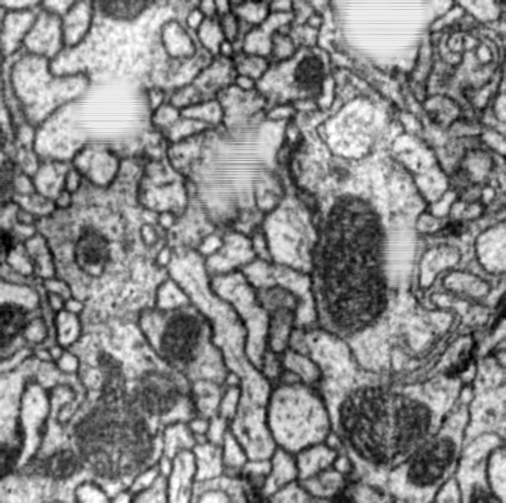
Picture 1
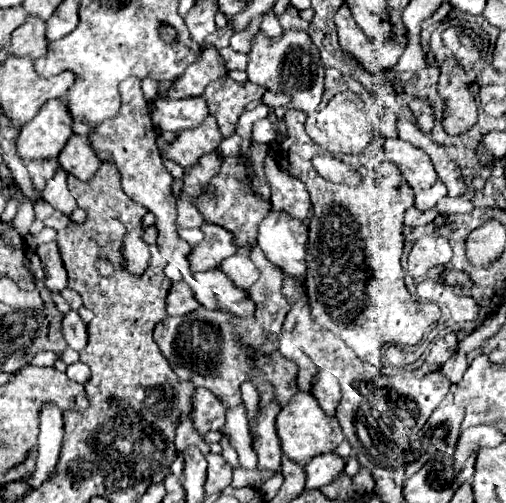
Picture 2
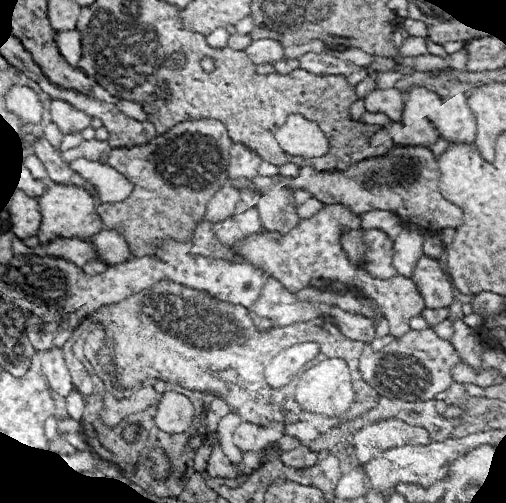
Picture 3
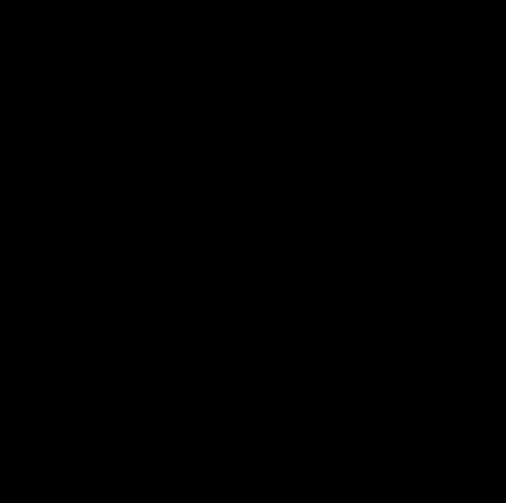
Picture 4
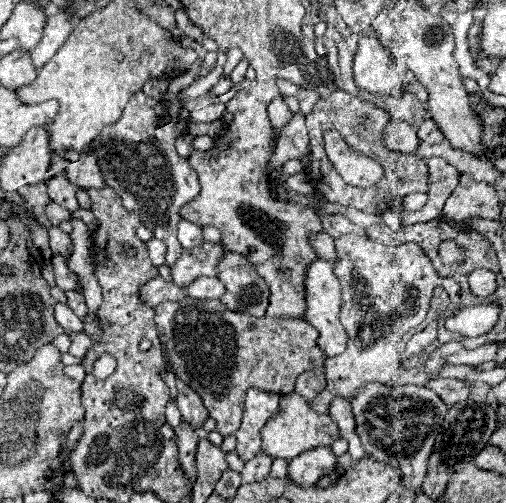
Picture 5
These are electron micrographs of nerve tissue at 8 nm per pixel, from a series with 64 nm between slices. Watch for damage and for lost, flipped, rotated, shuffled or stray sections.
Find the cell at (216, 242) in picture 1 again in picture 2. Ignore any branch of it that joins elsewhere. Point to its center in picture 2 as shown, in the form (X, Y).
(194, 236)

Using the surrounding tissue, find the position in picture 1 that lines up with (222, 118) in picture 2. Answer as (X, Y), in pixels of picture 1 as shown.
(233, 125)

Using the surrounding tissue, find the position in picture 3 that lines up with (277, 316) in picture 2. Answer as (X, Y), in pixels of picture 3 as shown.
(163, 257)

